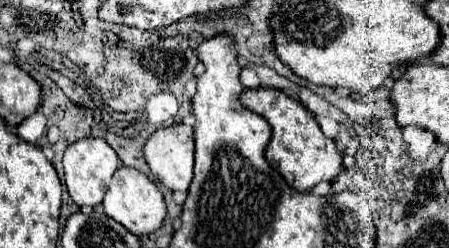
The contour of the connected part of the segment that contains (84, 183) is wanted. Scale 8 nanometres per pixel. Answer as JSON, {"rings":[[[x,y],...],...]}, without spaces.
{"rings":[[[84,138],[74,142],[64,152],[64,180],[70,198],[78,206],[100,204],[116,168],[118,168],[118,156],[104,138]]]}

